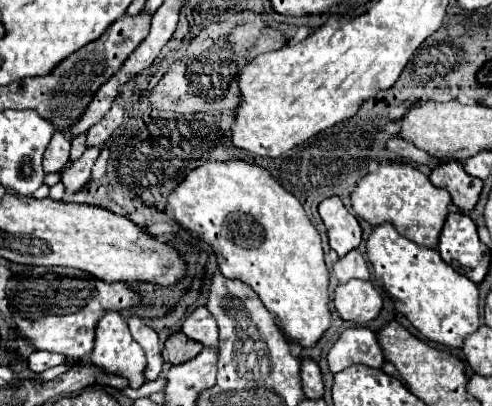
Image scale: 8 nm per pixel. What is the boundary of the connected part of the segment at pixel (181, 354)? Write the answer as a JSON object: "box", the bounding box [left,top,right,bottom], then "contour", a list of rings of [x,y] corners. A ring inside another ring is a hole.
{"box":[163,331,203,365],"contour":[[[181,331],[171,335],[163,347],[163,361],[169,363],[169,365],[179,365],[179,363],[185,363],[193,357],[199,355],[203,347],[197,343],[197,341],[191,341],[189,337],[185,337]]]}

